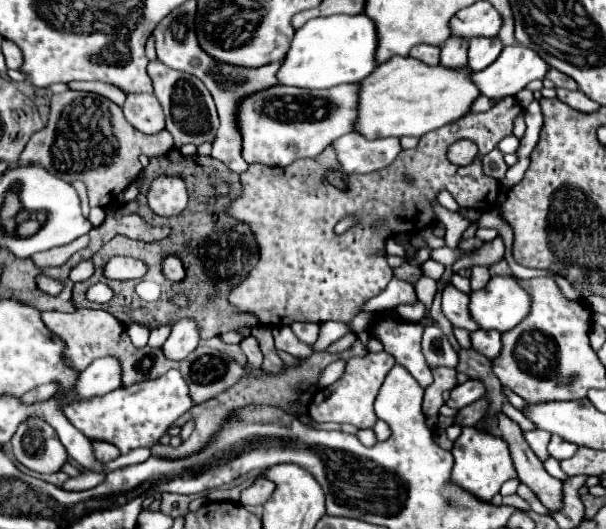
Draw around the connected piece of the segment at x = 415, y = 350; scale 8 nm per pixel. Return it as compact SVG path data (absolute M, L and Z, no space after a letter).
M377 312L369 324L369 334L377 338L383 344L385 352L391 354L399 364L403 364L423 388L433 382L431 370L425 364L421 352L423 324L399 320L391 312Z

